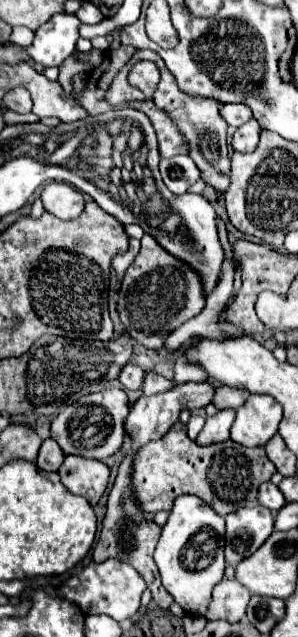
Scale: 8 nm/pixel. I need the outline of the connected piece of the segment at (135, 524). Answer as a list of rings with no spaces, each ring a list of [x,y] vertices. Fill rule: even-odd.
[[[128,454],[118,470],[118,476],[116,476],[116,482],[114,482],[114,488],[110,490],[110,496],[108,496],[108,512],[106,512],[106,518],[102,522],[102,532],[100,532],[100,540],[94,548],[94,560],[96,562],[104,562],[108,558],[120,558],[120,560],[128,560],[136,570],[138,574],[146,580],[148,584],[148,590],[152,592],[152,600],[168,610],[168,606],[172,604],[172,596],[164,590],[162,582],[160,582],[160,574],[158,574],[158,568],[154,564],[154,548],[156,548],[156,542],[160,538],[160,526],[156,526],[154,522],[148,522],[144,512],[138,508],[134,496],[132,496],[132,490],[130,490],[130,470],[132,470],[132,454]]]

